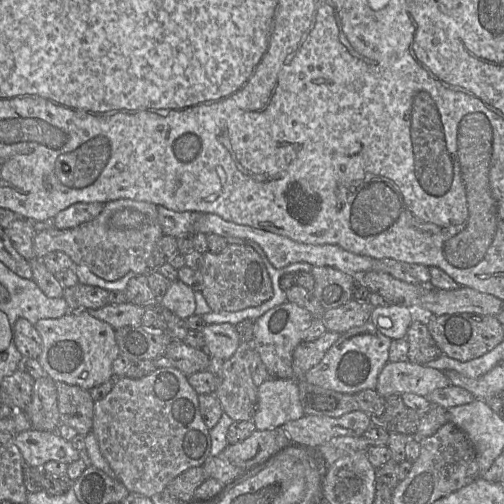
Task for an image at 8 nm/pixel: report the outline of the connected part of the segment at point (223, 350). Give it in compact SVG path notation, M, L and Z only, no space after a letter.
M230 323L208 324L202 329L202 333L210 357L227 360L241 343L235 326Z

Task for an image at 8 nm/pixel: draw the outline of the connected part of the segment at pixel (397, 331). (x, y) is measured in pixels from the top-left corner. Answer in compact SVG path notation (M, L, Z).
M391 304L389 306L377 306L373 309L370 317L370 321L375 327L385 336L391 339L405 338L407 335L410 324L417 320L413 309L419 309L416 307L406 307L399 304Z

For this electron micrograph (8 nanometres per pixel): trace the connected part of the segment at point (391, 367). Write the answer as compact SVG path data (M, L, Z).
M412 361L390 362L385 368L376 390L385 398L396 394L413 393L427 397L436 389L451 385L443 371Z

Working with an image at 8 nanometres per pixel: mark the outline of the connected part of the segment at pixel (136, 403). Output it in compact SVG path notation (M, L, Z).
M177 367L157 368L149 375L141 378L129 378L127 376L116 377L116 383L112 390L102 399L95 402L95 428L93 431L97 434L101 443L103 452L108 459L111 467L114 469L119 478L128 487L130 492L139 492L146 496L152 497L163 490L187 470L203 465L211 456L212 449L212 429L210 429L201 413L200 394L189 383L189 375L179 370Z

